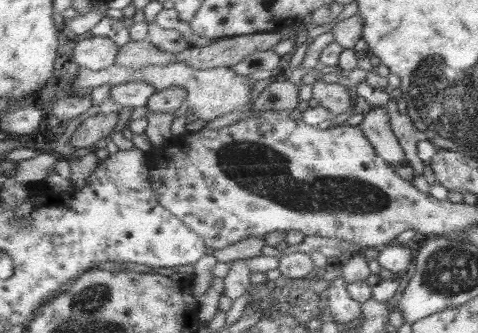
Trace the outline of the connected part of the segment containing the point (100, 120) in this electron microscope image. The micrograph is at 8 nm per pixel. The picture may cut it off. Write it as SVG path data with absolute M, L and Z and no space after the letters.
M112 112L108 115L101 113L85 119L77 127L67 144L74 146L75 149L89 149L90 147L91 151L95 151L102 145L103 139L113 132L120 121L119 117L119 112Z

